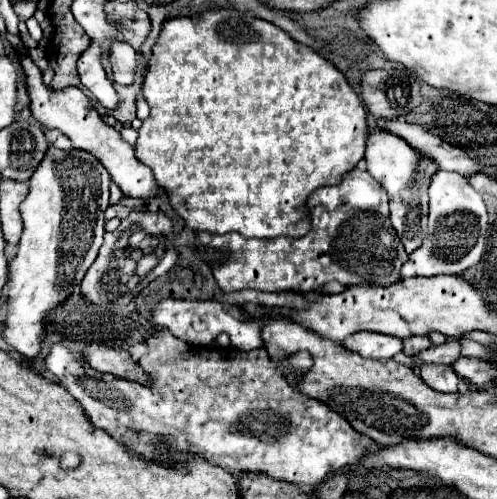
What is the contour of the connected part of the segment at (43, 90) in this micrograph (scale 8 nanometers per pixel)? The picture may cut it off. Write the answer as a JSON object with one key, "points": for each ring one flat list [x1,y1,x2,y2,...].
{"points":[[19,44,17,54,21,58,21,68,25,72,25,84,27,84,27,92,29,92,29,100,31,100,29,108,31,108,33,118,39,124,43,124,45,128,57,128,59,132,63,132,75,148,91,152,109,170,113,182,123,190,123,194,133,196,133,198,151,198,151,196,155,196,157,194,157,184,155,184,155,178,153,178,149,166,141,164,135,158,135,148,129,146,125,140,121,140,121,134,113,126,109,126,101,120,101,116,93,108,91,100,75,86,69,86,65,90,53,90,51,86,45,86,41,70,27,56,27,48,23,44]]}

